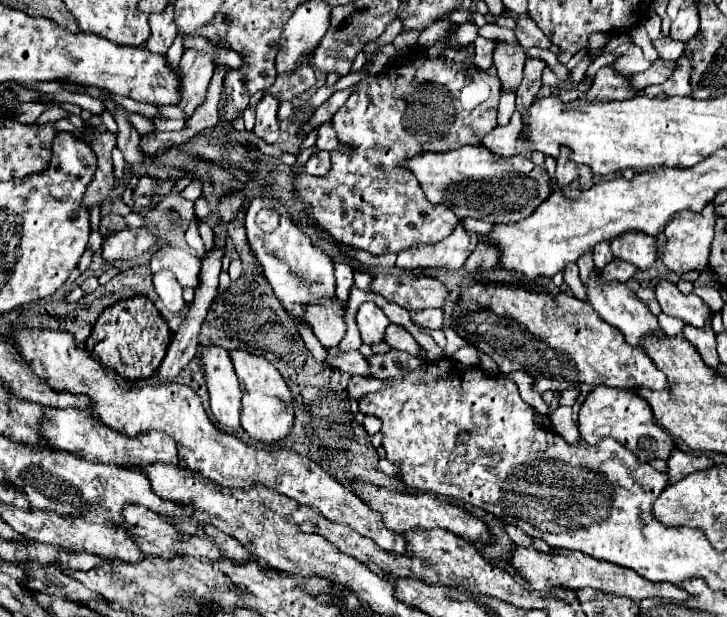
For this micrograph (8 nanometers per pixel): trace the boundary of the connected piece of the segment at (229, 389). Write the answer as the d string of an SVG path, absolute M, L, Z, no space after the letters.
M202 347L200 351L210 393L210 407L216 421L232 431L242 431L242 391L234 365L230 363L230 353L222 347Z

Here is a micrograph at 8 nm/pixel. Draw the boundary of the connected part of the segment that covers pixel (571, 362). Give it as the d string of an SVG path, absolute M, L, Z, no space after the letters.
M500 283L488 285L472 285L462 289L460 301L444 307L446 323L444 327L452 327L460 337L468 339L472 345L488 353L502 373L524 371L532 377L548 377L556 381L570 381L570 383L588 383L588 385L608 385L618 389L636 391L640 387L646 389L668 389L666 375L658 371L652 359L640 347L630 347L624 335L608 325L586 301L578 301L568 293L546 293L542 289L526 291L520 283L512 287Z

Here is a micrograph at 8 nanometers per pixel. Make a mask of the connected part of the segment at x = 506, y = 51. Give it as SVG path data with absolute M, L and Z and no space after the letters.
M500 43L494 49L494 65L498 67L498 77L504 91L516 91L522 83L522 67L526 63L526 53L522 47Z

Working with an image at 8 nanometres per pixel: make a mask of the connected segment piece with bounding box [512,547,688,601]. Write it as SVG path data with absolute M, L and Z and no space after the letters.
M516 547L512 553L512 565L514 569L528 579L532 589L536 591L552 591L552 589L582 589L582 587L594 587L598 591L606 591L606 595L618 595L618 597L628 597L632 601L642 601L648 597L662 597L662 599L674 599L674 601L686 601L688 595L682 591L678 585L670 583L650 583L648 579L642 579L632 569L618 567L616 563L606 563L600 559L594 559L582 551L568 551L568 549L558 549L554 553L540 553L534 549L526 547Z

